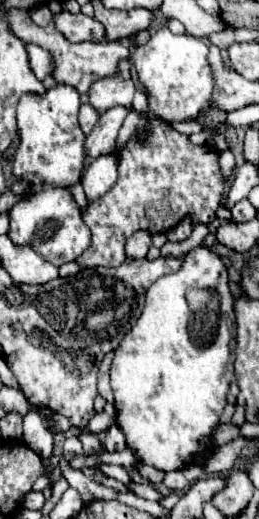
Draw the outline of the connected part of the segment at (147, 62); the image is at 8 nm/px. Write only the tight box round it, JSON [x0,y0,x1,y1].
[117,28,215,154]

